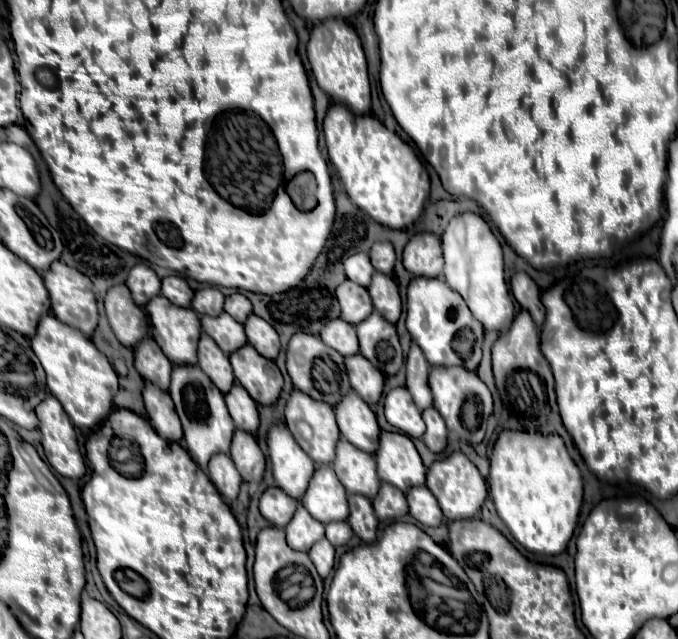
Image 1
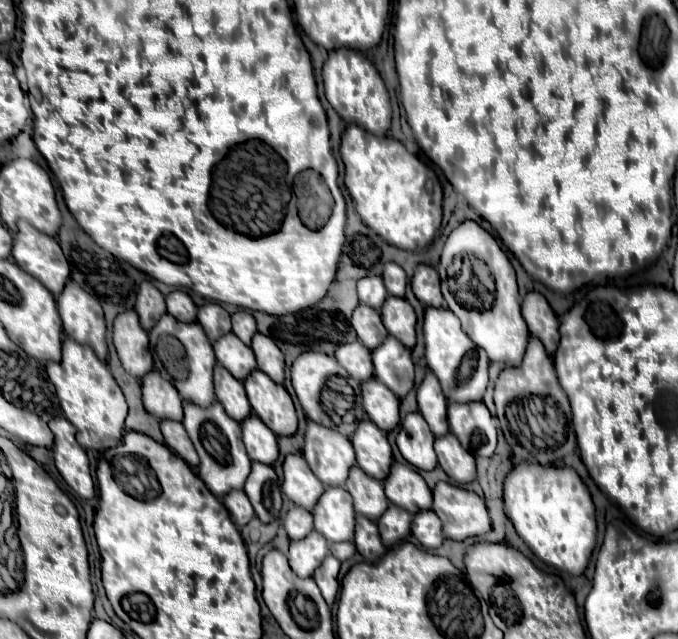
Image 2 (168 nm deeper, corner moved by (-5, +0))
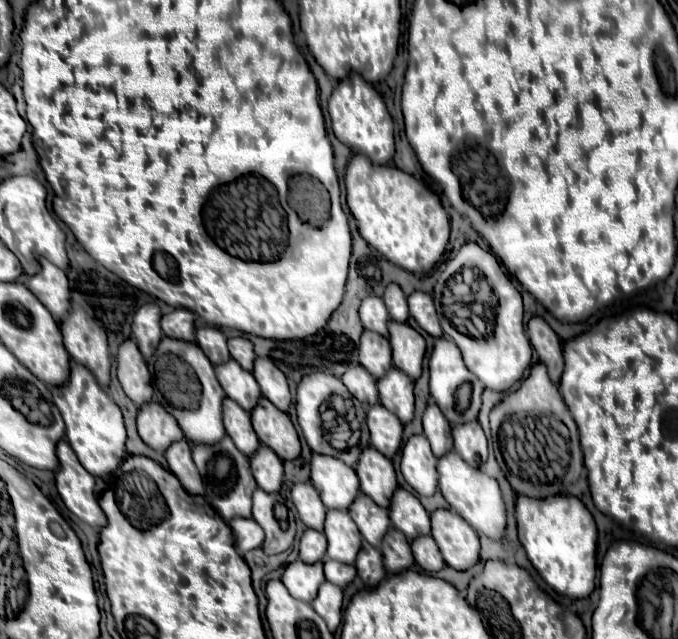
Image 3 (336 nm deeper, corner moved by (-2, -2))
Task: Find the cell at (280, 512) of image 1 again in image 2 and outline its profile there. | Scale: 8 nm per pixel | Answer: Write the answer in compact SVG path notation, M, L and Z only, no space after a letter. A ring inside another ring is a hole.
M293 506L281 514L281 524L287 530L289 538L297 540L297 538L305 538L305 534L313 530L313 516L309 510L301 506Z

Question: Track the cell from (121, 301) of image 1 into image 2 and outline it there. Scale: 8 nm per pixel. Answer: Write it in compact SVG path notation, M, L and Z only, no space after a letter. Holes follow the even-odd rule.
M125 310L115 318L115 330L113 330L113 344L117 348L117 354L121 358L123 368L143 378L153 368L153 358L149 352L149 338L143 326L139 324L137 312Z

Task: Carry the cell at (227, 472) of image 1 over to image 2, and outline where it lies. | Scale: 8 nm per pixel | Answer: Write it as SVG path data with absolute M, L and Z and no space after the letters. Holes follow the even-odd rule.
M243 490L227 492L223 496L223 504L229 510L229 514L231 514L237 528L243 528L251 520L251 516L255 514L255 510L253 510L253 506L251 506L251 502L249 502L249 498Z

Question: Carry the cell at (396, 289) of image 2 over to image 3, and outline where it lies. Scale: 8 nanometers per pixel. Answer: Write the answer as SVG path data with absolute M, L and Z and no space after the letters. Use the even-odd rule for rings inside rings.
M390 284L384 292L384 304L390 312L390 318L394 322L408 322L408 302L406 302L406 294L396 286L396 284Z

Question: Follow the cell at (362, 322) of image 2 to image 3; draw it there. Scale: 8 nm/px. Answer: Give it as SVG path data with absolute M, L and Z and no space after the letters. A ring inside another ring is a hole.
M364 332L360 338L360 364L378 380L392 368L390 358L390 342L382 336L374 336L374 332Z

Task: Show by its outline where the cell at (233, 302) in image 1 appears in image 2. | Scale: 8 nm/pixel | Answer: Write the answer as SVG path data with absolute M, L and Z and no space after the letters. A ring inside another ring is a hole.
M237 310L237 312L231 316L231 324L233 324L233 332L235 332L245 344L251 344L251 338L253 338L253 334L257 332L257 324L255 324L253 314L247 312L247 310Z

